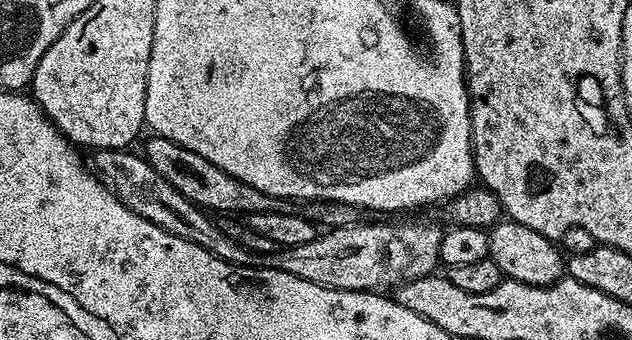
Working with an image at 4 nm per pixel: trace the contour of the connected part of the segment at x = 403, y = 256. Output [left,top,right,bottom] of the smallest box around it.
[90,148,443,292]

